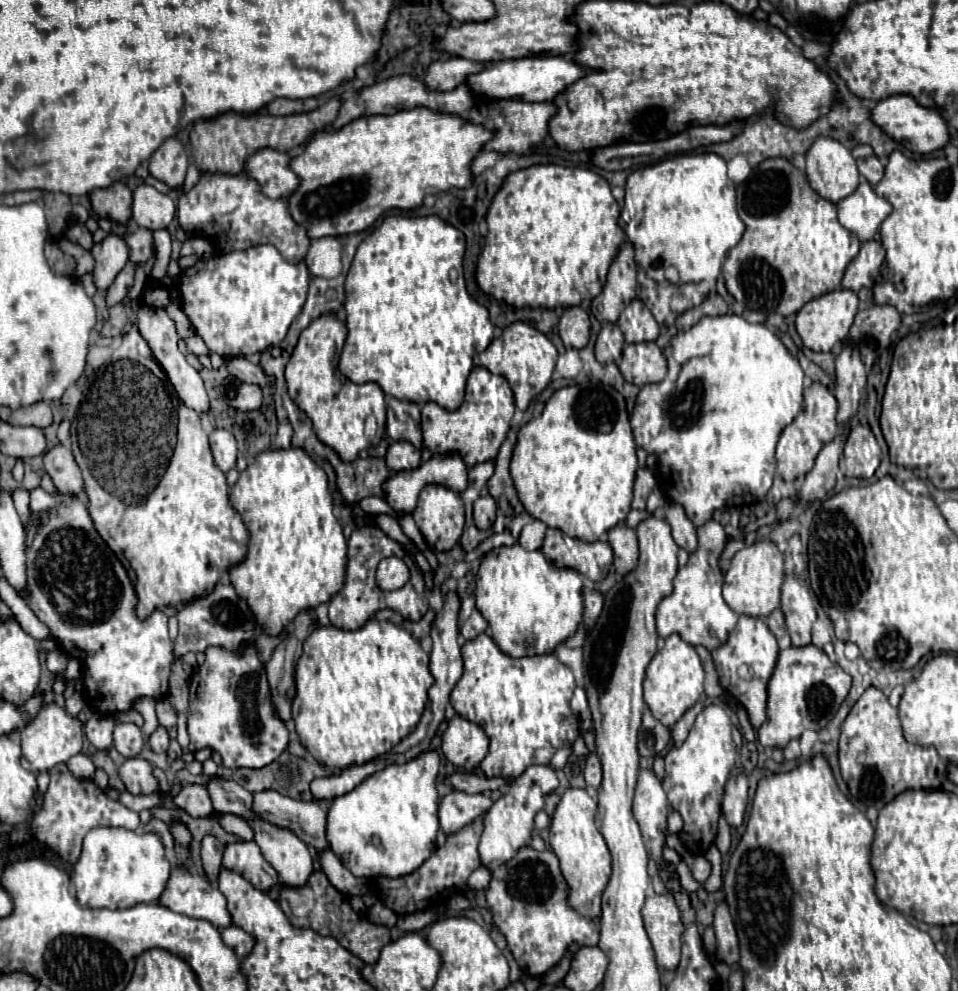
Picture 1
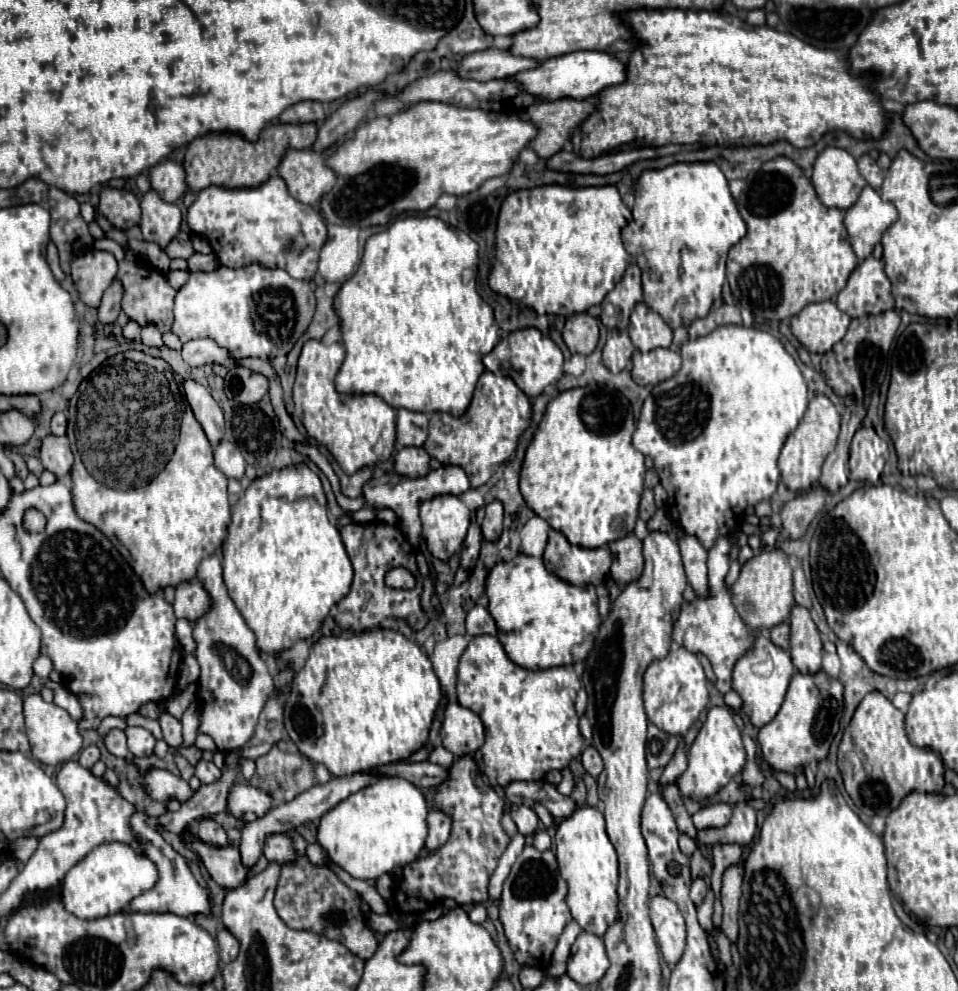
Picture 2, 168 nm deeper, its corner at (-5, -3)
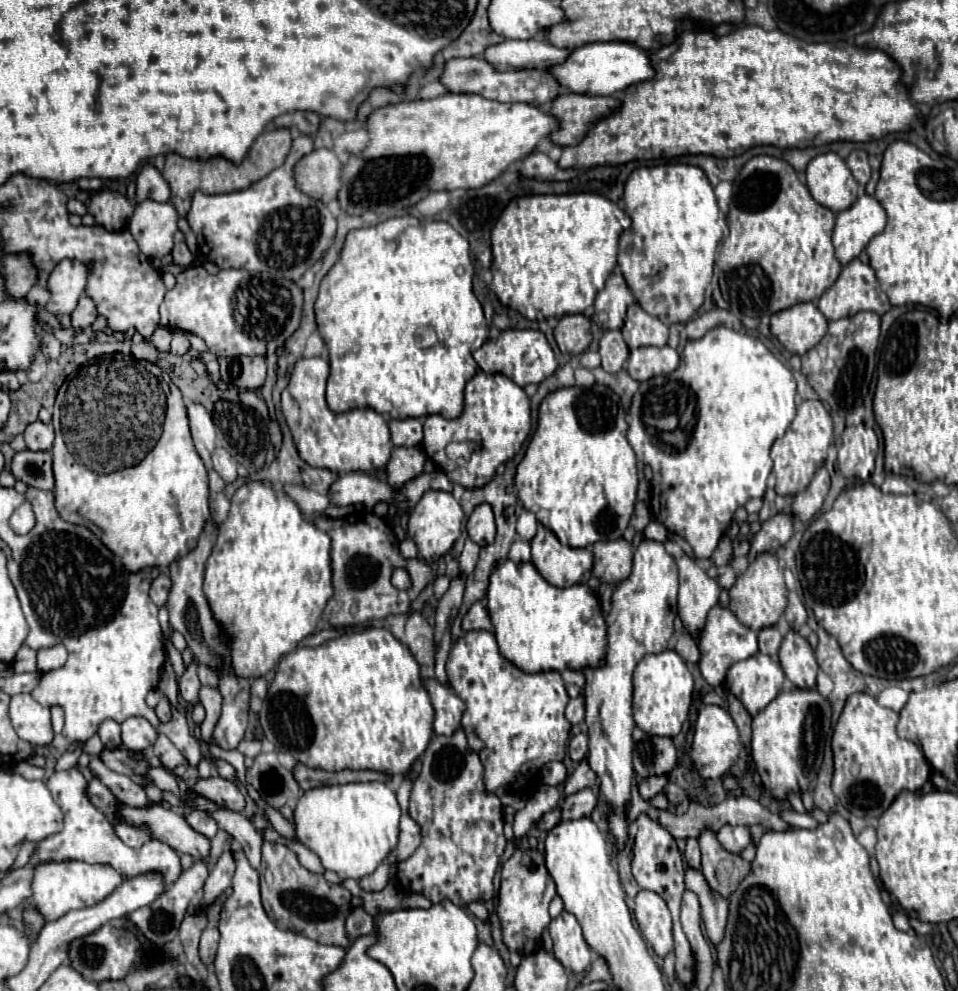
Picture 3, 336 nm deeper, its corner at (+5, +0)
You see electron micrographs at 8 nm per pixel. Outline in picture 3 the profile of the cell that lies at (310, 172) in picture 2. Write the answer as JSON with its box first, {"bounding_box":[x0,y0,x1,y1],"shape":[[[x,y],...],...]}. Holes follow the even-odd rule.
{"bounding_box":[294,148,342,204],"shape":[[[328,148],[302,156],[294,168],[296,188],[306,196],[328,204],[338,192],[338,176],[342,162]]]}

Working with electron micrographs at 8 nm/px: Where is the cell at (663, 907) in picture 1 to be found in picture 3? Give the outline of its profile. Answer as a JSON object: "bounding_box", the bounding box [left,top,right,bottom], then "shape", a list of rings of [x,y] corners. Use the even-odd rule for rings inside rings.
{"bounding_box":[634,890,674,958],"shape":[[[640,890],[634,898],[634,916],[642,930],[642,936],[652,946],[656,956],[664,958],[674,948],[672,936],[672,916],[666,902],[650,890]]]}

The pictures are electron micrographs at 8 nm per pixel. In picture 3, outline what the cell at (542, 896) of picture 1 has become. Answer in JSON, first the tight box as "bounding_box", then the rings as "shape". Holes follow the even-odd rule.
{"bounding_box":[496,848,556,956],"shape":[[[516,848],[502,866],[502,884],[498,892],[496,914],[502,924],[502,938],[510,952],[530,956],[542,946],[542,932],[550,926],[548,906],[556,896],[556,884],[546,870],[544,854],[534,848]]]}

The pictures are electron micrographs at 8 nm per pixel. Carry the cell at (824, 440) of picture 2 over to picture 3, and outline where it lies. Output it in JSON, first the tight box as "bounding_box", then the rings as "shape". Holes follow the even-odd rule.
{"bounding_box":[770,400,832,496],"shape":[[[804,400],[798,406],[794,422],[786,430],[786,434],[774,442],[770,452],[776,474],[776,492],[780,496],[798,494],[802,492],[802,488],[806,488],[806,484],[810,484],[814,472],[826,460],[830,440],[832,440],[832,418],[828,410],[822,406],[820,400]]]}

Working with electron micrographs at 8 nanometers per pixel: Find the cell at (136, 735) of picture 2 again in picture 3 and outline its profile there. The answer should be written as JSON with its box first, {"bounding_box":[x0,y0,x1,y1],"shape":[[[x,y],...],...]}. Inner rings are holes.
{"bounding_box":[122,718,156,752],"shape":[[[128,718],[122,722],[122,742],[126,748],[134,752],[142,752],[150,748],[156,740],[156,730],[148,720],[142,718]]]}

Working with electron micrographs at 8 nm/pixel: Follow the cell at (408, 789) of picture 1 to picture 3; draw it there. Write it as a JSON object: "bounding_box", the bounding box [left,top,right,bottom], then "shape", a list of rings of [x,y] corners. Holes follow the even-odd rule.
{"bounding_box":[294,782,400,880],"shape":[[[356,782],[308,790],[294,810],[294,824],[298,840],[320,856],[326,870],[336,872],[344,880],[360,880],[372,874],[396,848],[400,814],[396,792],[388,784]]]}

